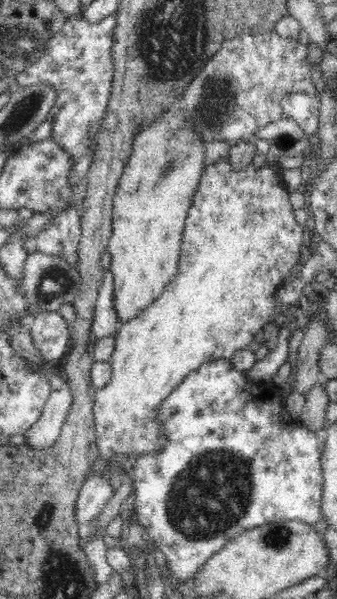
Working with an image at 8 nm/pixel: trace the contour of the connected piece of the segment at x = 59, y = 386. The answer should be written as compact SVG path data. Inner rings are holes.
M57 372L56 377L50 375L50 383L52 383L52 393L44 406L40 419L24 433L26 439L25 445L34 447L34 450L43 450L44 448L54 445L54 442L60 435L62 425L64 425L64 422L68 419L68 411L70 411L70 407L72 407L72 403L74 403L74 400L72 400L72 387L70 387L68 382L58 377Z

